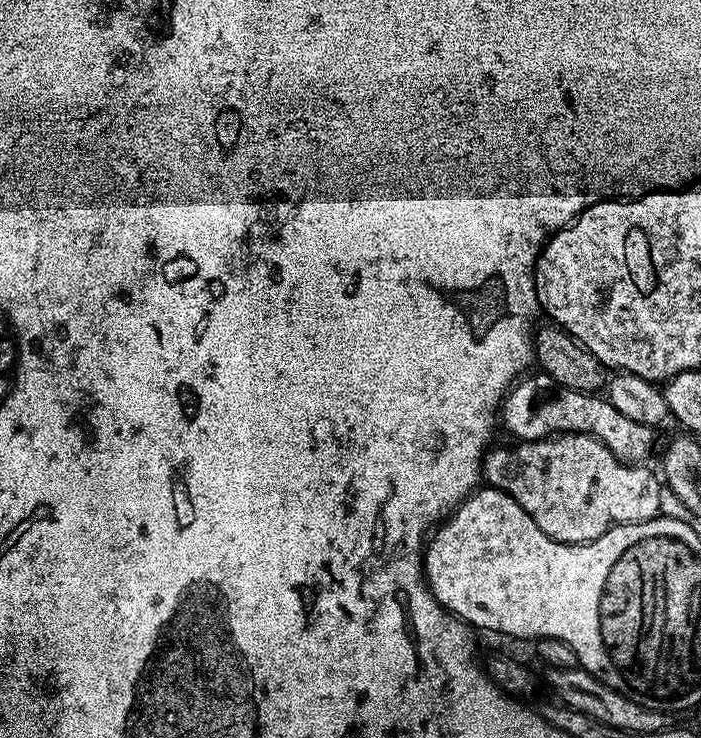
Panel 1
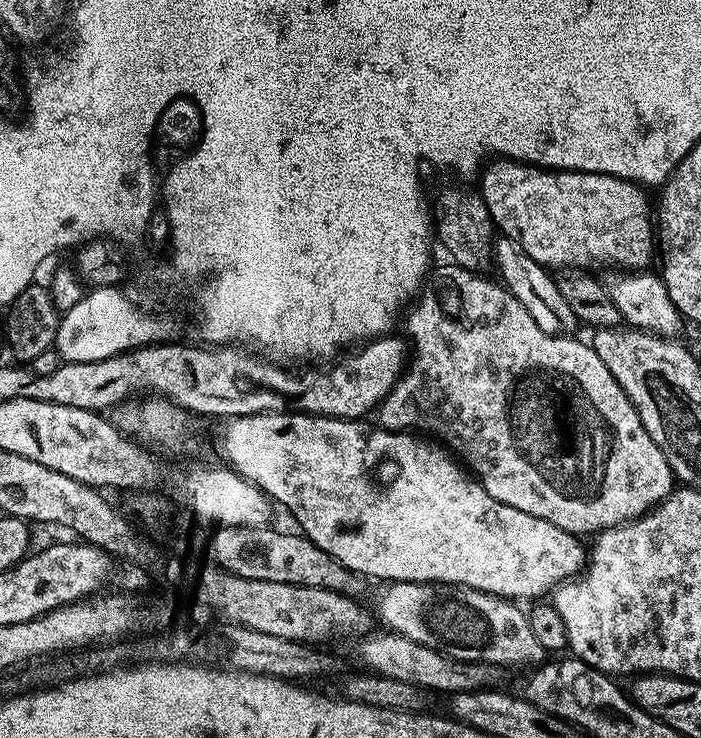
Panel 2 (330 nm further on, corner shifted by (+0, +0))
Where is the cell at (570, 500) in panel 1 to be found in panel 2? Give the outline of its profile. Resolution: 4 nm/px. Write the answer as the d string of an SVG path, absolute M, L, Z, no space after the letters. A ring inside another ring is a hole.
M448 266L445 272L434 276L431 277L432 285L430 285L430 280L427 287L415 297L414 303L407 309L406 319L403 321L404 328L408 331L407 339L410 341L410 359L399 380L390 390L390 394L379 406L379 427L383 431L433 432L438 439L448 443L447 451L455 454L467 465L471 475L479 480L480 485L486 490L486 494L490 494L490 498L494 498L506 506L514 506L514 510L534 514L534 518L550 522L581 538L587 537L587 532L599 534L608 528L618 528L621 524L640 519L674 491L674 477L662 450L658 450L658 446L654 446L654 438L650 438L650 434L646 434L646 426L642 426L642 418L638 418L638 410L634 410L630 398L626 398L622 386L618 386L618 382L614 382L614 374L610 374L610 370L606 370L602 358L598 358L594 349L585 341L583 344L580 340L571 340L568 334L559 336L546 334L546 330L541 330L534 323L534 318L530 318L530 314L526 314L526 310L508 293L507 288L501 283L495 282L496 284L494 284L492 281L486 280L480 272Z

